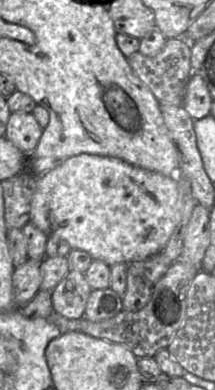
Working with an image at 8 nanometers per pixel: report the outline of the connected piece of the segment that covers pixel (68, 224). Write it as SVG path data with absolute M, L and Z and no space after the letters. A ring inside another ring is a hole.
M79 154L38 176L30 208L30 222L47 237L65 240L71 249L87 252L93 260L112 266L144 261L161 252L180 221L177 175L166 176L133 166L121 159Z

